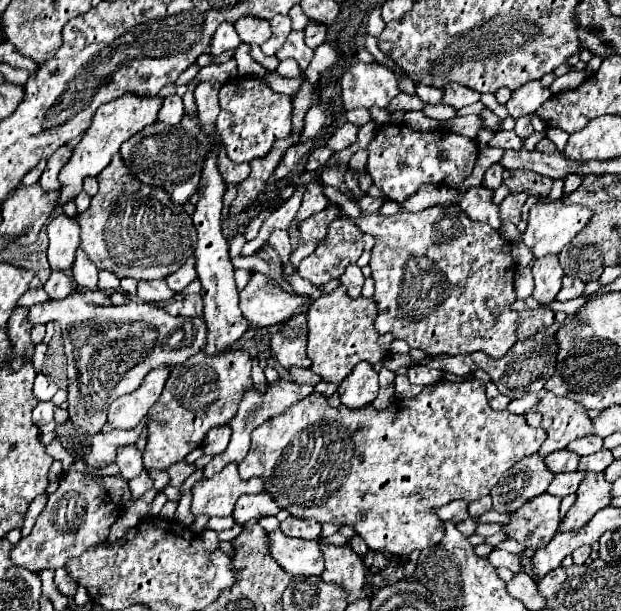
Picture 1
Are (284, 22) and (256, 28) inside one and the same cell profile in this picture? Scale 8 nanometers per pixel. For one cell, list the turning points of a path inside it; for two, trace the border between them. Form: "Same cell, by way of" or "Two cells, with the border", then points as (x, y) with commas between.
Two cells, with the border (263, 47), (263, 45), (270, 39), (270, 36), (272, 35), (269, 21)

